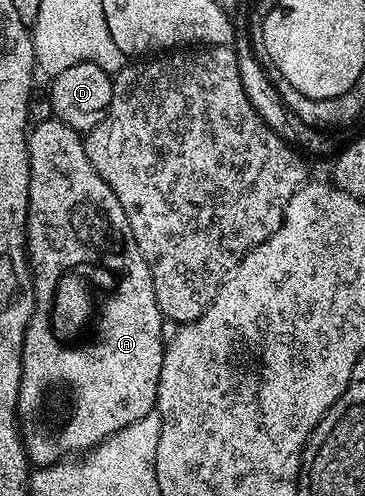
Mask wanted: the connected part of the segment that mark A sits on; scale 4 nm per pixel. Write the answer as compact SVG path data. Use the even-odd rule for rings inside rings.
M55 119L31 126L28 134L28 162L30 163L30 191L28 192L26 248L28 250L28 267L32 271L36 306L32 311L32 318L26 327L24 336L21 379L16 400L16 420L20 427L20 438L24 441L24 450L29 462L36 467L45 467L64 458L75 458L77 455L88 453L108 437L122 431L130 423L142 419L143 416L155 410L158 379L162 375L162 359L166 344L166 332L164 333L166 321L160 316L160 308L154 299L154 283L150 275L150 267L146 267L146 259L142 259L142 251L138 251L138 243L134 243L134 235L130 231L126 211L122 211L122 203L118 203L118 195L114 195L114 191L110 191L110 187L102 179L102 175L98 175L98 171L94 171L94 167L86 155L81 130ZM56 329L84 329L84 334L56 333Z

